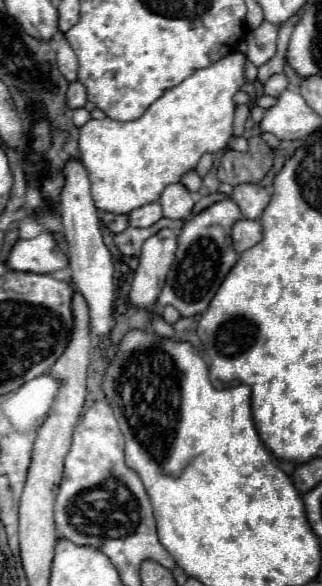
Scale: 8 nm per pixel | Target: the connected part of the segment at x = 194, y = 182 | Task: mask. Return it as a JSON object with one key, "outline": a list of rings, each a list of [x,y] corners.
{"outline":[[[190,170],[190,172],[186,172],[186,174],[182,176],[182,184],[184,184],[190,192],[198,192],[198,188],[200,188],[200,184],[202,184],[202,178],[198,176],[196,170]]]}

